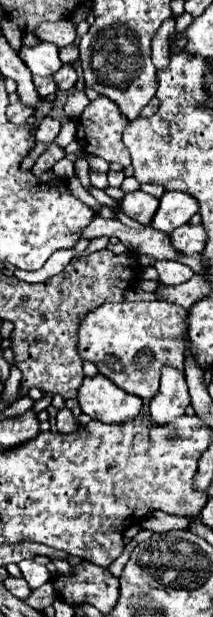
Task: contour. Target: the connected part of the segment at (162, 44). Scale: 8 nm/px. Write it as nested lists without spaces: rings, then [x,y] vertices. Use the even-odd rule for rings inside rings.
[[[166,19],[162,23],[162,29],[152,39],[152,63],[156,69],[168,67],[168,37],[174,31],[174,25],[176,25],[174,19]]]

